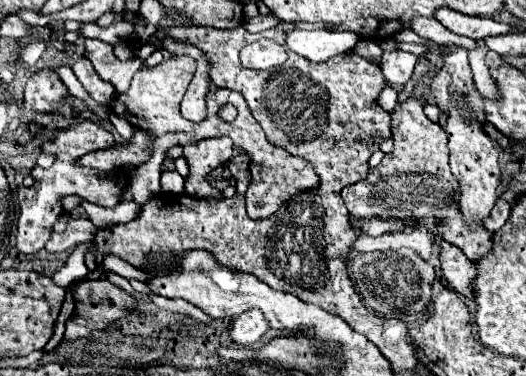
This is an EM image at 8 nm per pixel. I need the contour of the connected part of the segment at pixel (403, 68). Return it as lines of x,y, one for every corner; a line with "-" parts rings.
384,52
380,70
390,84
406,84
414,72
416,56
410,52

